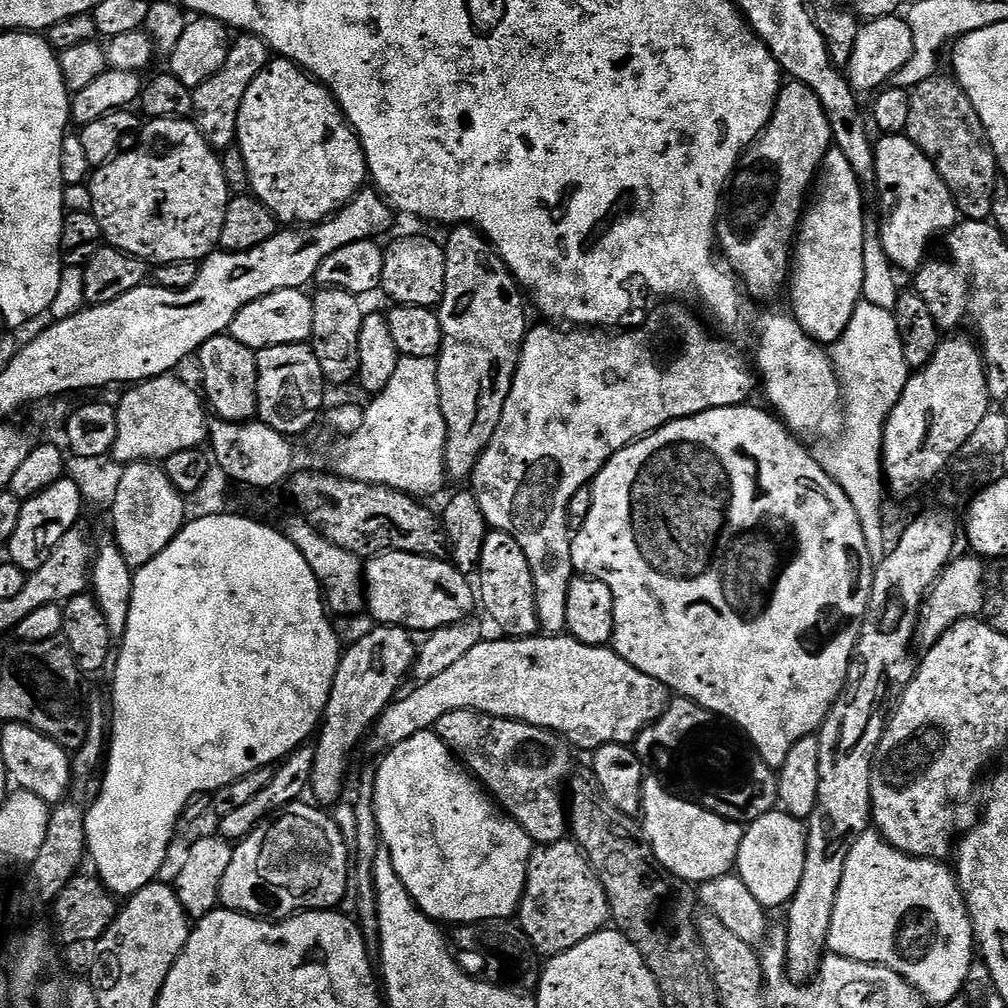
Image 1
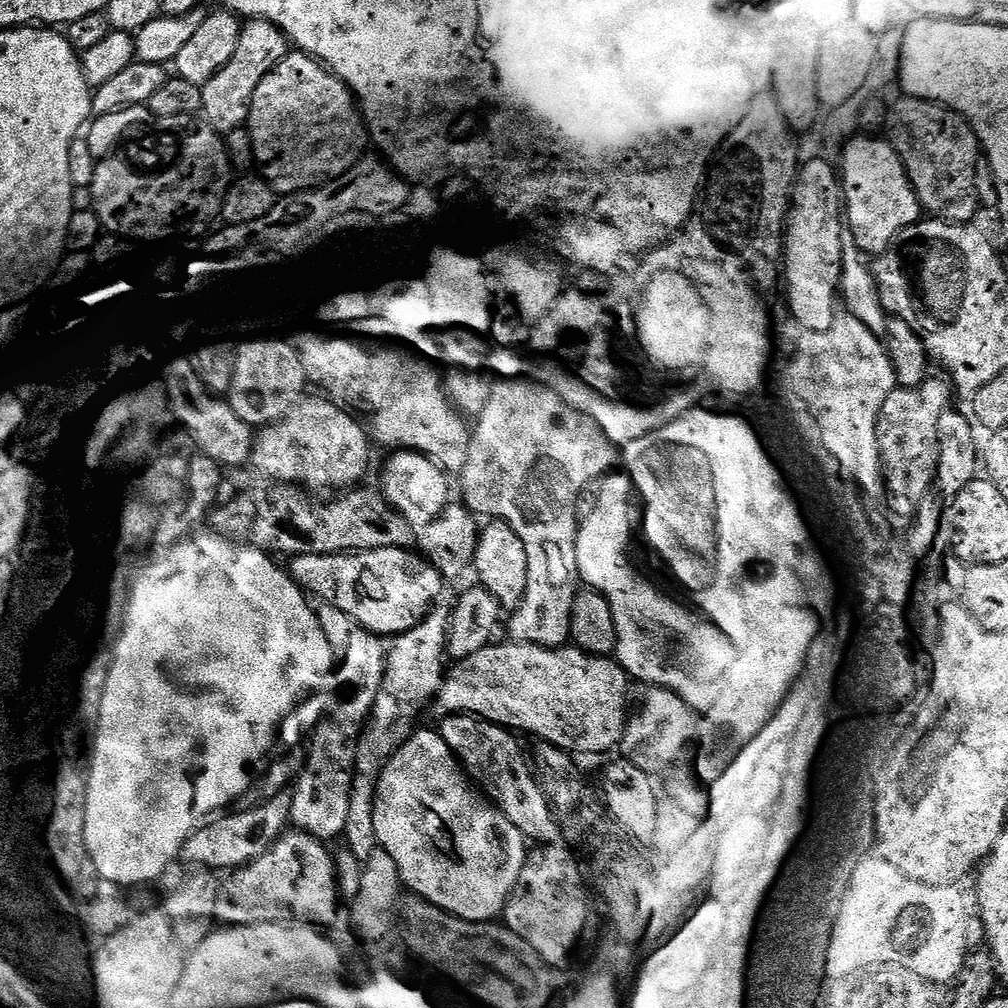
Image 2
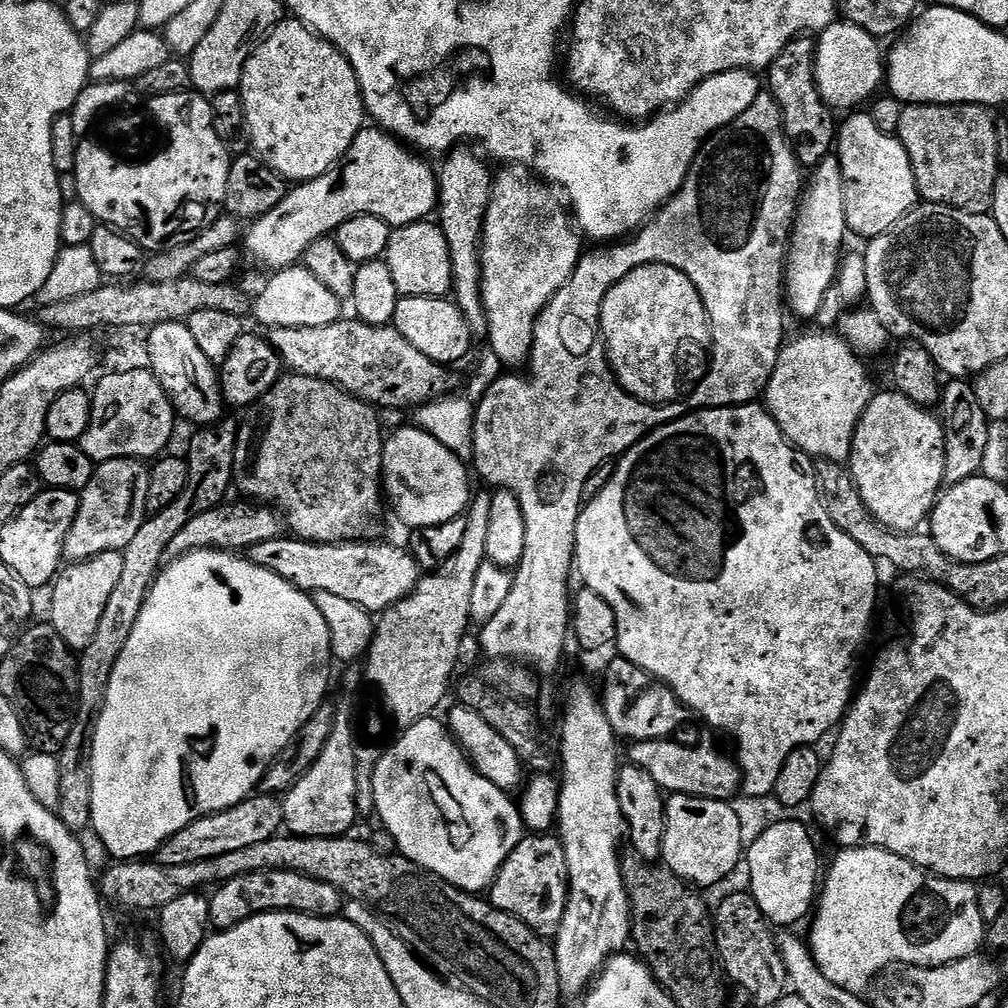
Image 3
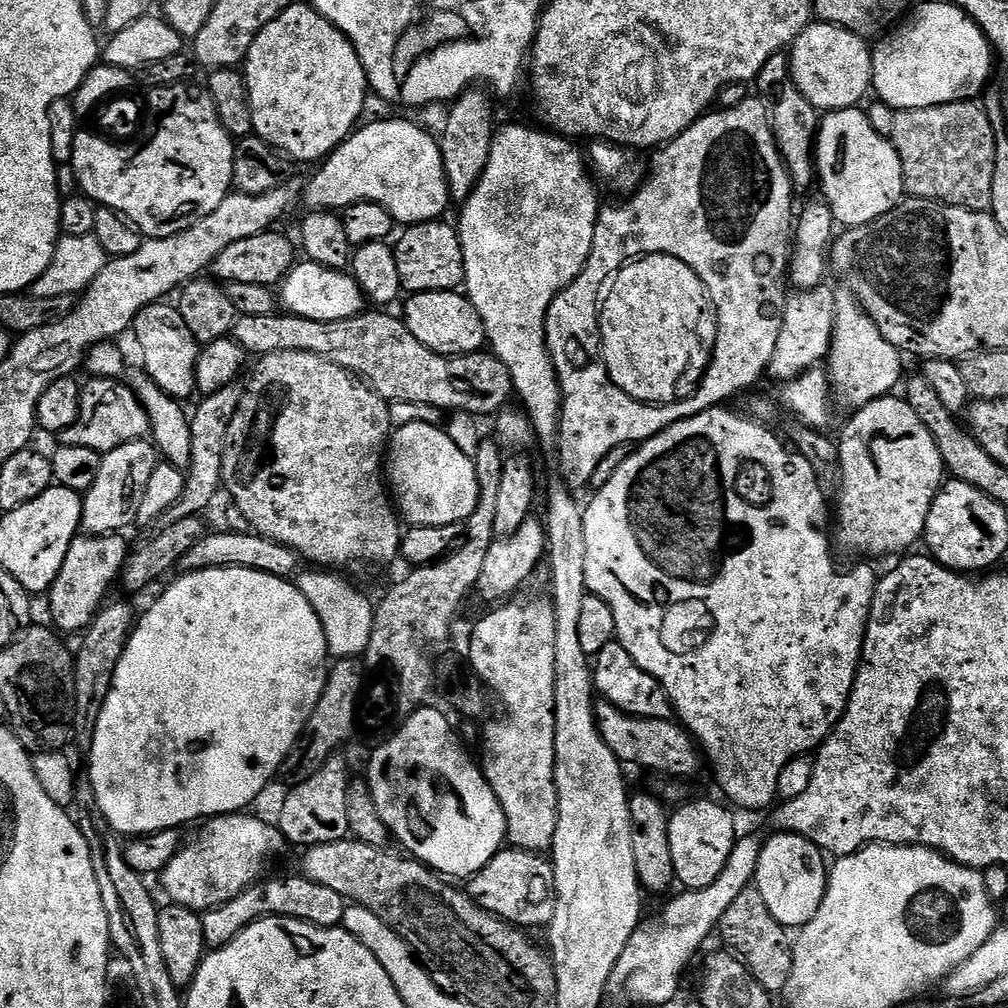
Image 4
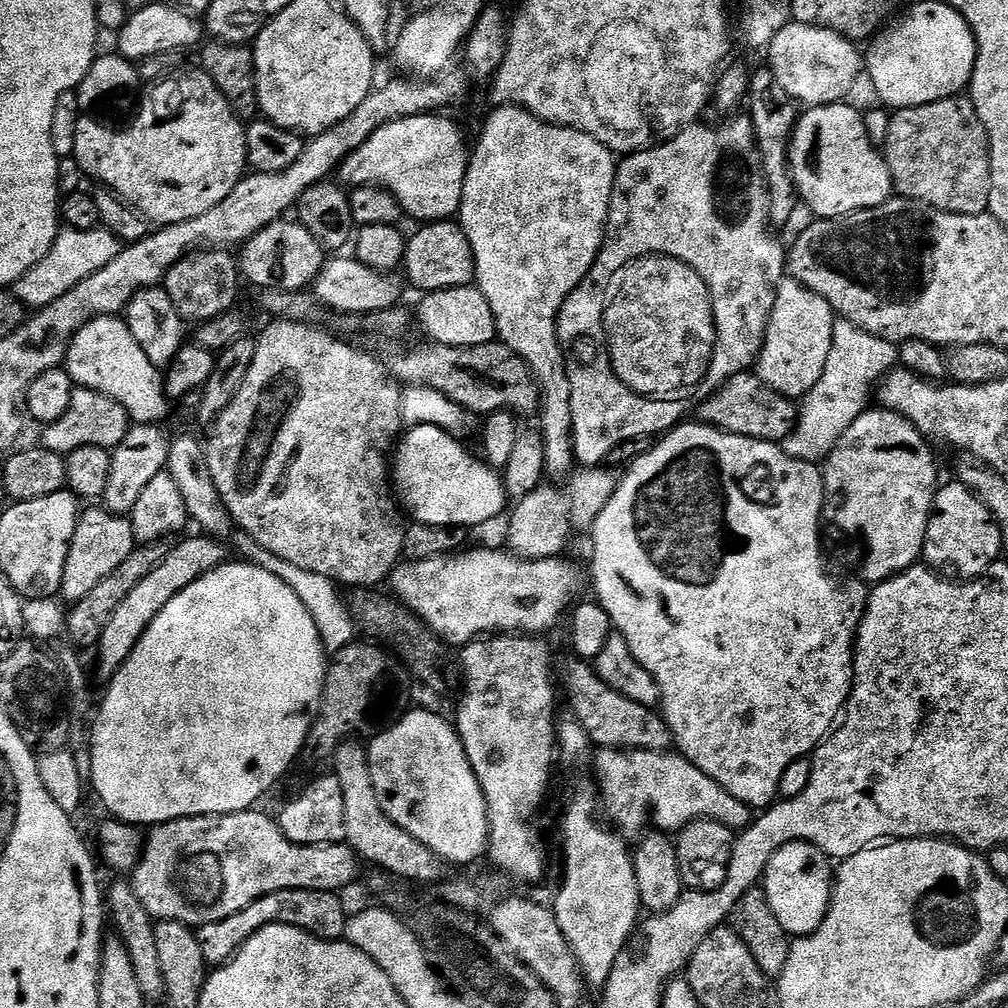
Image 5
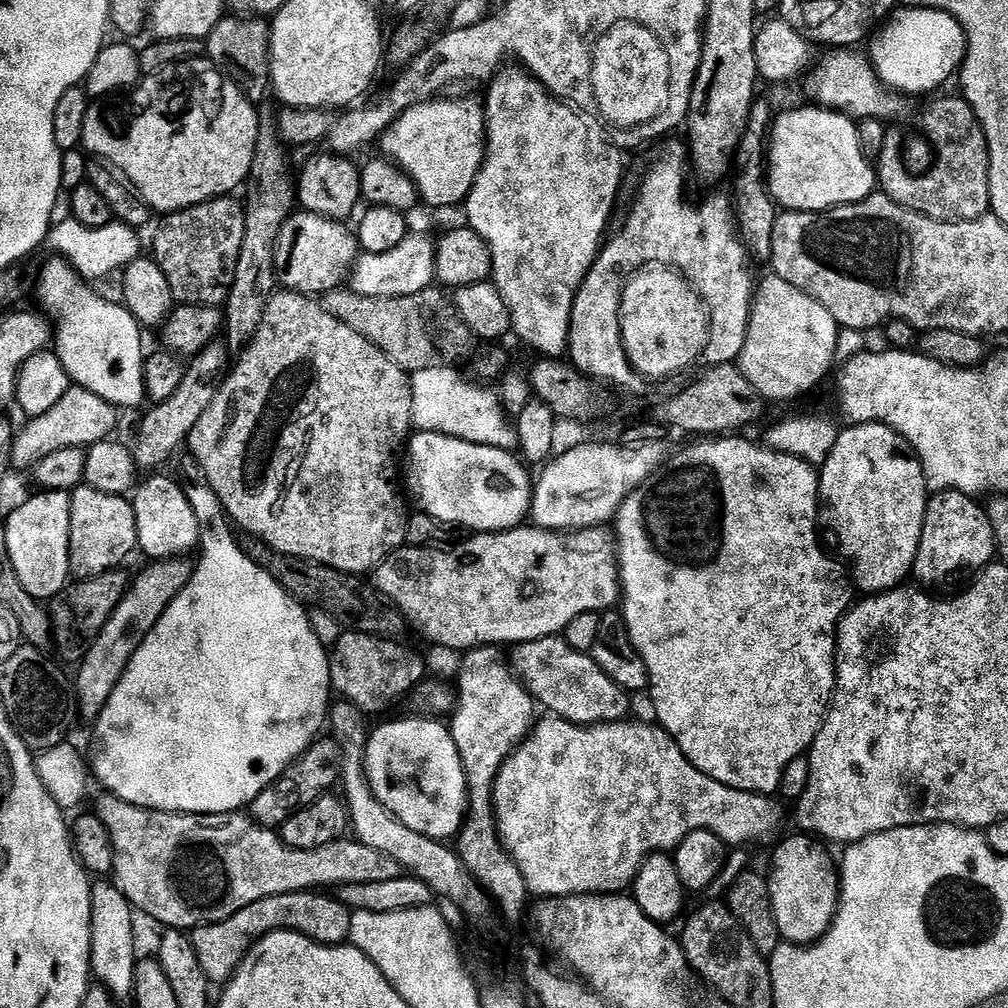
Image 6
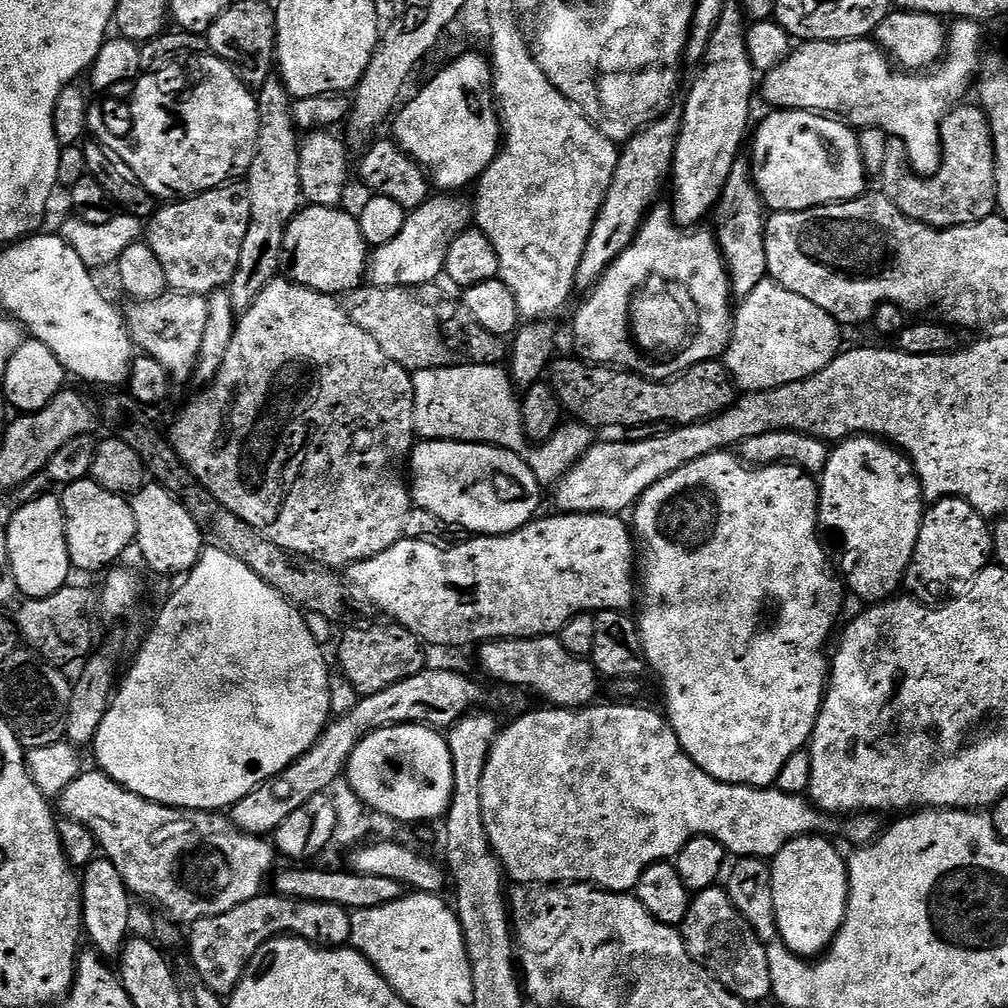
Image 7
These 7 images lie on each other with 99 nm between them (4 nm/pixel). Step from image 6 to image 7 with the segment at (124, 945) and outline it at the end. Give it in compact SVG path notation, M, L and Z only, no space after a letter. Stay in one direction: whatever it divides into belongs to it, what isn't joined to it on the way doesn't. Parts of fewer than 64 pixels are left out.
M107 858L91 860L88 867L83 869L80 886L80 901L84 915L83 935L93 949L105 958L119 957L124 945L130 939L128 927L132 924L133 897L128 891L126 882L122 882L122 874L114 870Z

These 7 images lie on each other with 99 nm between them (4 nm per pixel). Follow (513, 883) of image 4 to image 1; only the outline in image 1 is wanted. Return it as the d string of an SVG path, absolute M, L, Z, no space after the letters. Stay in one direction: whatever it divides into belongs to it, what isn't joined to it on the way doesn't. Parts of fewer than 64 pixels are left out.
M565 838L553 844L539 845L533 851L528 860L528 873L526 874L526 886L520 899L518 909L518 921L524 931L523 939L543 958L555 958L566 950L578 946L586 938L590 938L596 932L601 931L609 923L608 899L602 882L596 877L596 871L588 863L587 856L580 851L579 844Z

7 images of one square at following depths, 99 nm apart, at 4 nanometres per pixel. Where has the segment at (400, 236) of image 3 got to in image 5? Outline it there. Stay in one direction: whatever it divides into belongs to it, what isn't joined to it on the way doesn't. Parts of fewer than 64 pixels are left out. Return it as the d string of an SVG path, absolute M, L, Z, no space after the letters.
M451 219L437 220L417 227L413 236L407 237L408 245L404 251L402 265L403 275L408 275L407 283L420 291L420 294L450 290L472 284L476 279L476 259L470 246L470 238L466 238L464 229Z

